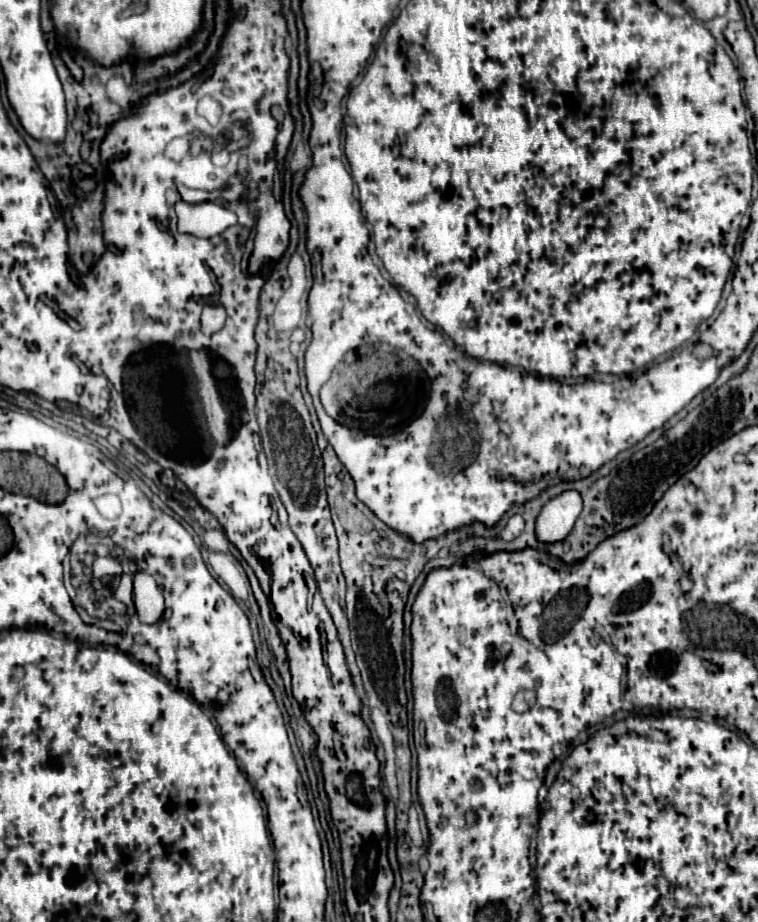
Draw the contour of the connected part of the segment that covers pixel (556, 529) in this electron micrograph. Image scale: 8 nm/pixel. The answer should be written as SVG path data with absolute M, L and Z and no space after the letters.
M567 490L561 496L547 502L541 514L537 516L537 524L535 524L537 540L545 544L555 544L565 540L573 530L581 514L581 508L583 508L581 496L575 490Z

